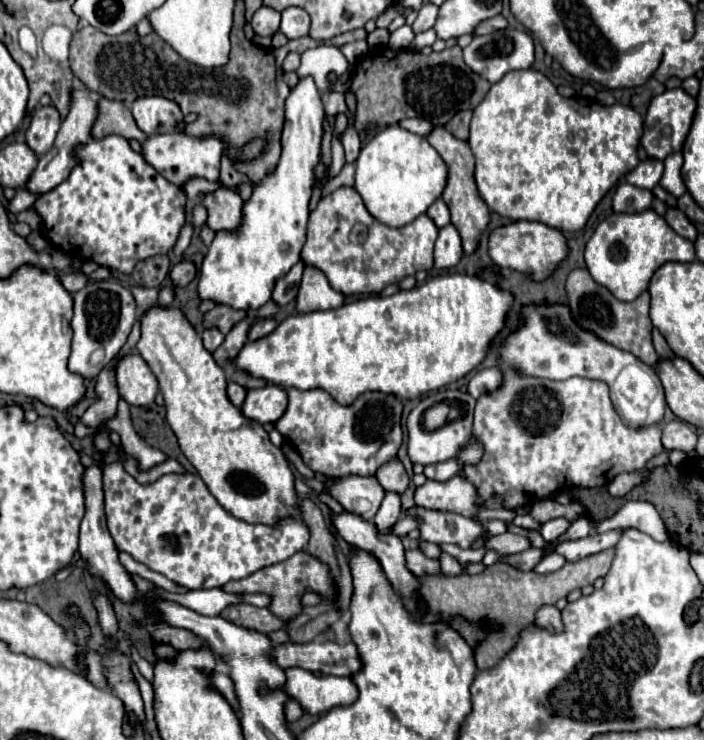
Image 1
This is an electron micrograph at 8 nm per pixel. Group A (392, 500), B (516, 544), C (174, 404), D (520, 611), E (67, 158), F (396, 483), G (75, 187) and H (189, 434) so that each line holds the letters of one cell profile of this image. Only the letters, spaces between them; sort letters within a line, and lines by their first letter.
A
B
C H
D
E
F
G

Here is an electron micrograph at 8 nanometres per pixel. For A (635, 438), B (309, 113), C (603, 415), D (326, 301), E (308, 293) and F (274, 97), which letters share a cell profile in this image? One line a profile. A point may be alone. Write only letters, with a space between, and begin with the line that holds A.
A C
B
D E
F

